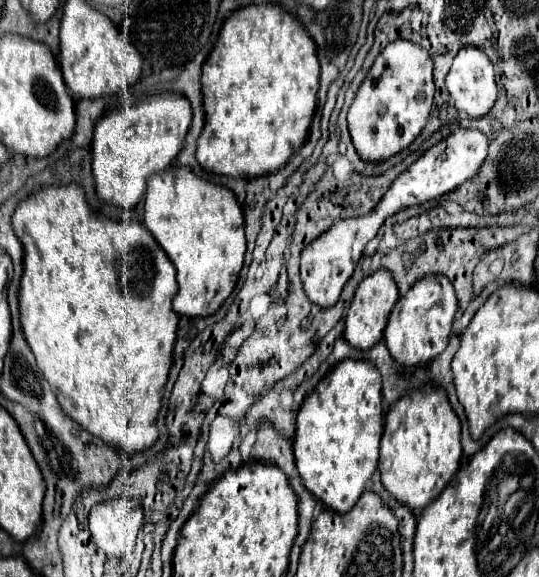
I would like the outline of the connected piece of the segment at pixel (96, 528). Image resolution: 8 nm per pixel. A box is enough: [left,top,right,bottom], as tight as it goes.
[88,498,144,558]

